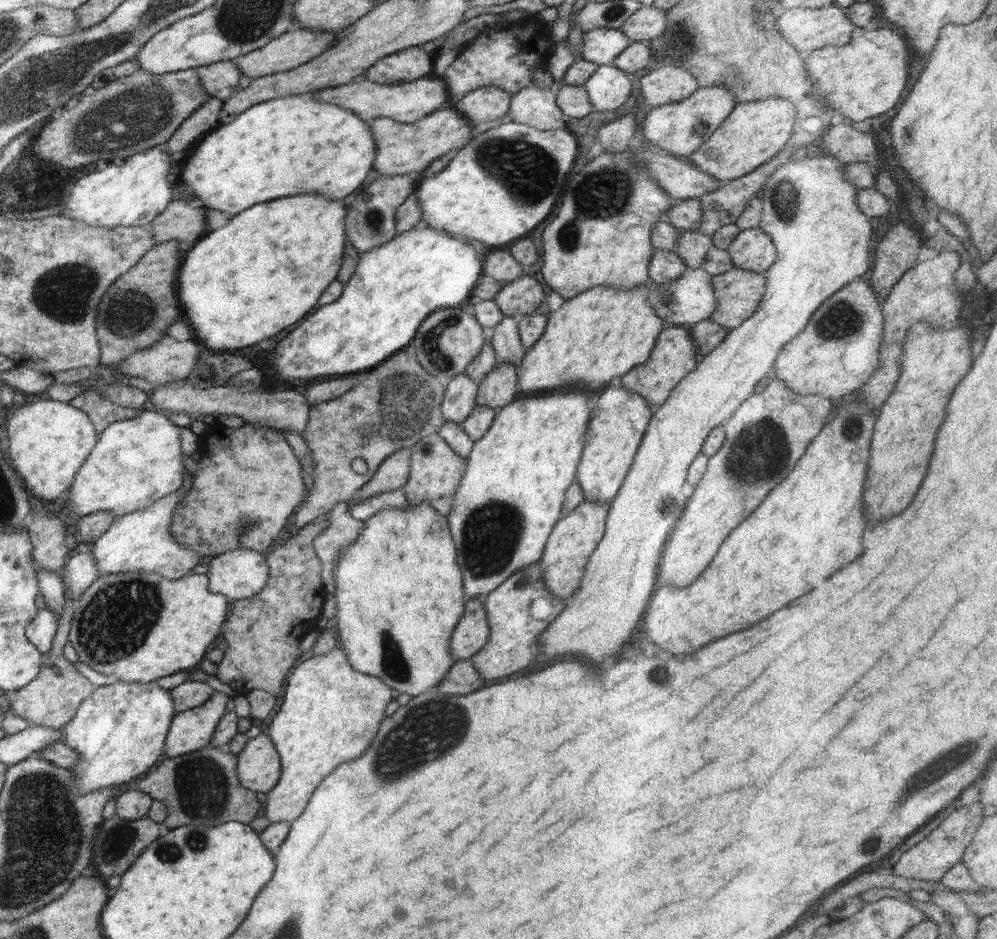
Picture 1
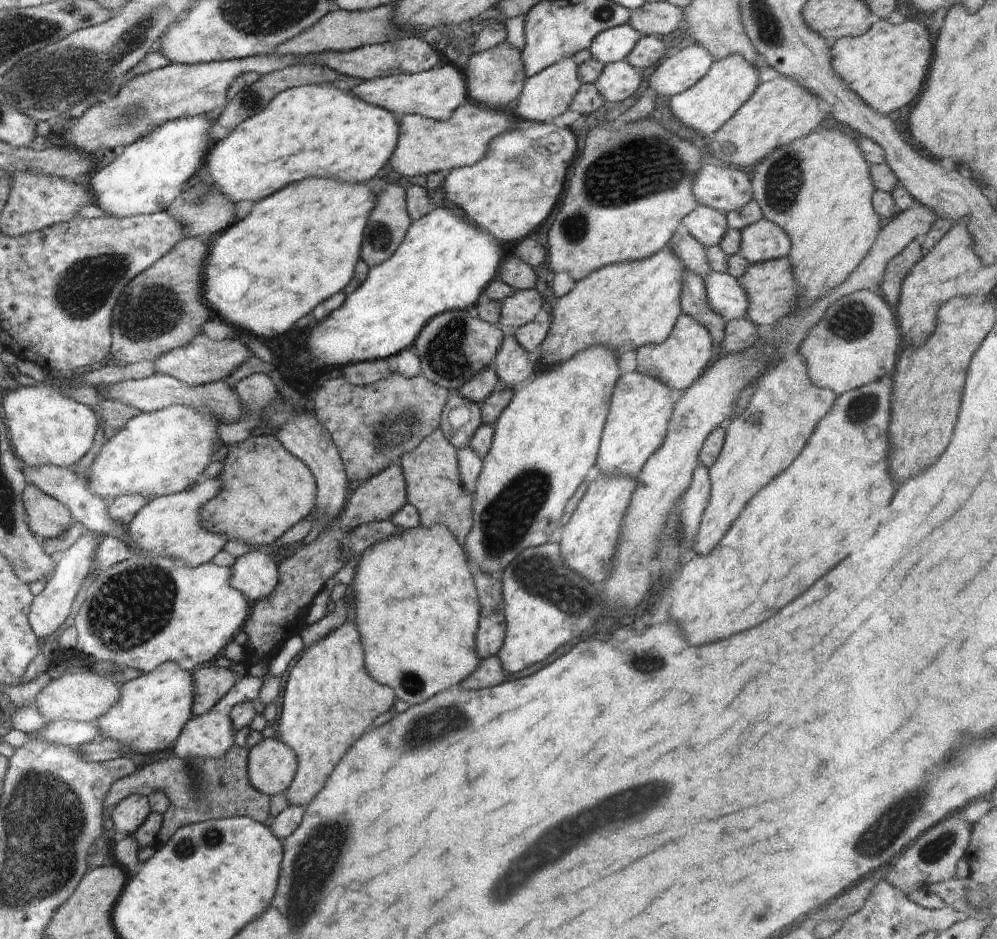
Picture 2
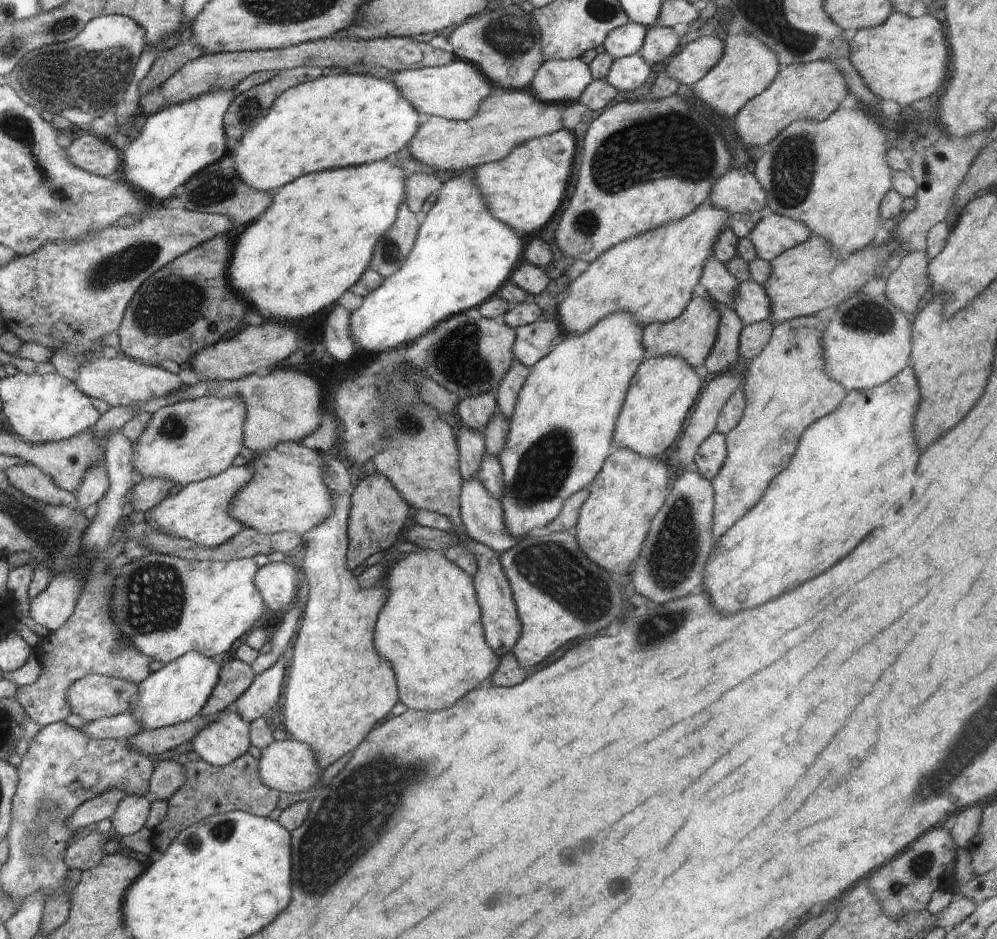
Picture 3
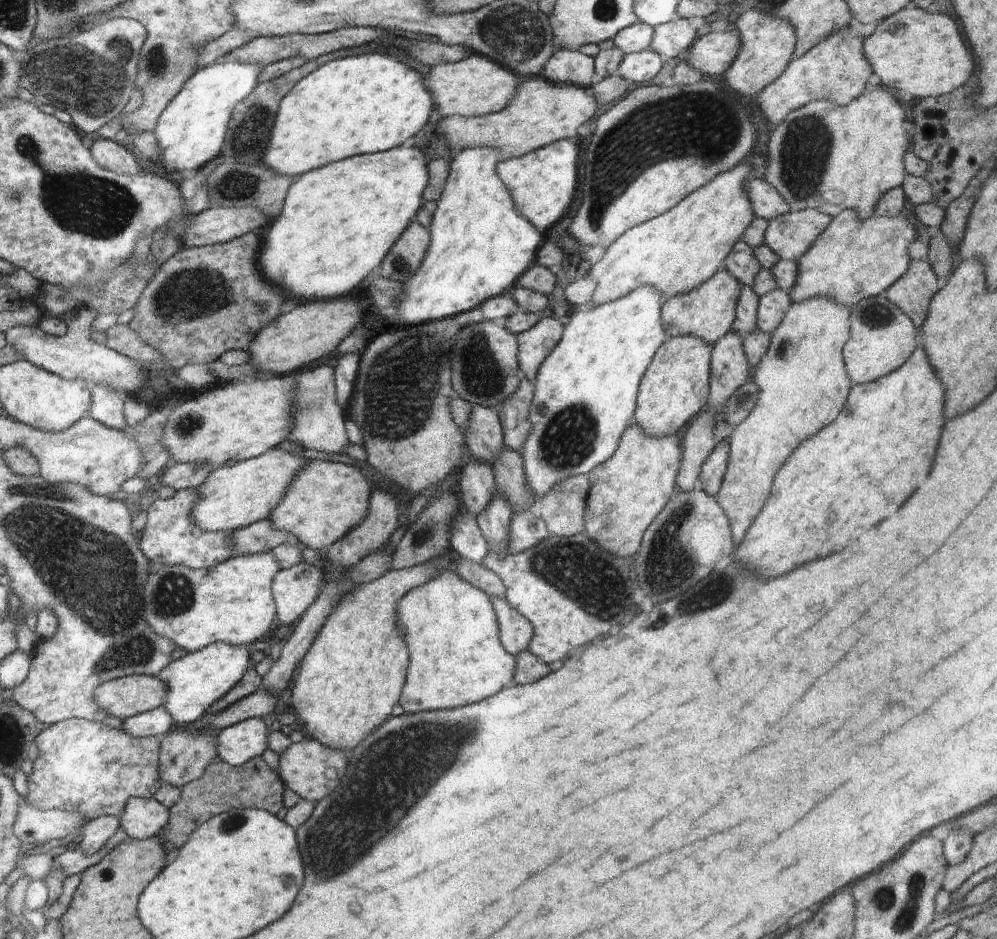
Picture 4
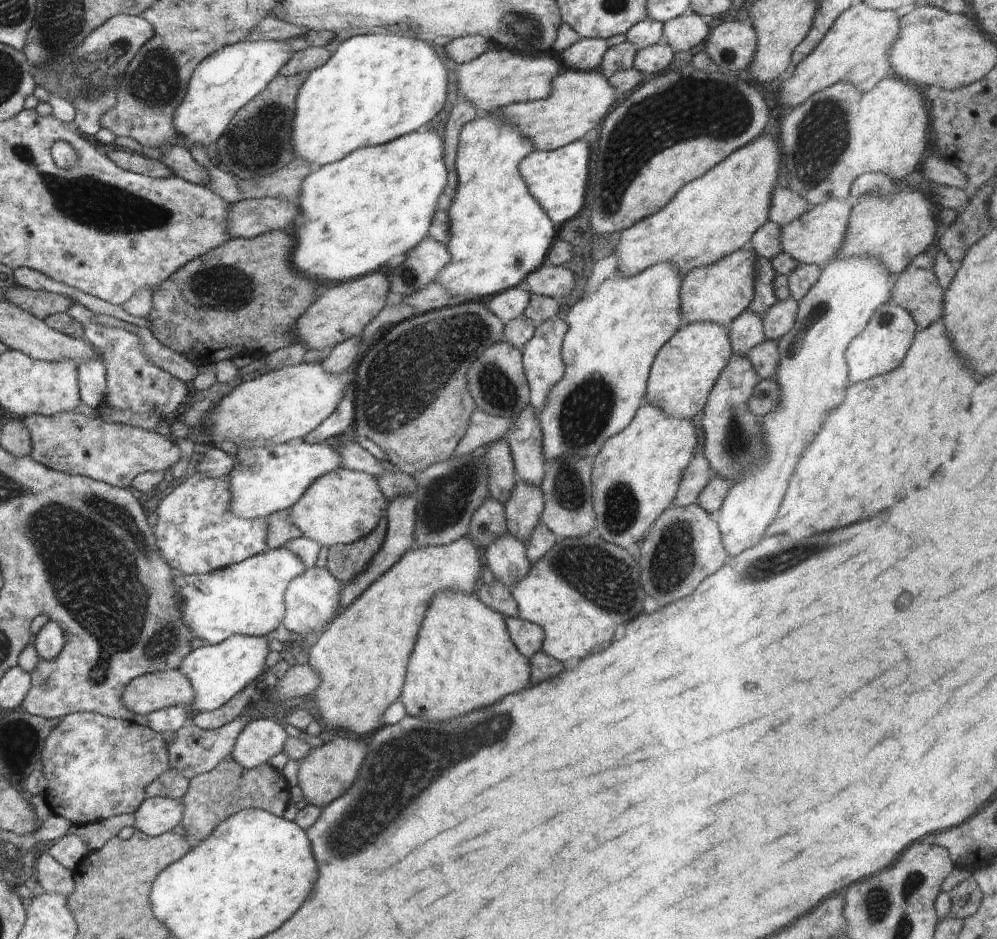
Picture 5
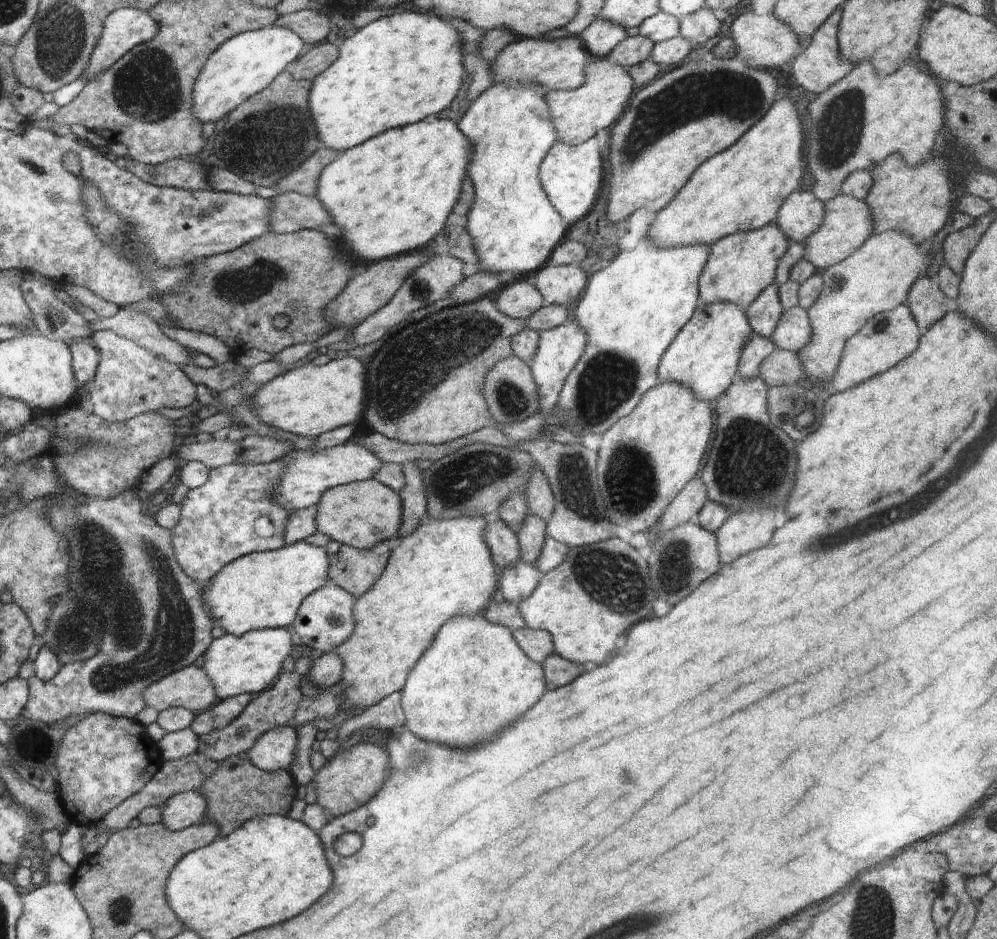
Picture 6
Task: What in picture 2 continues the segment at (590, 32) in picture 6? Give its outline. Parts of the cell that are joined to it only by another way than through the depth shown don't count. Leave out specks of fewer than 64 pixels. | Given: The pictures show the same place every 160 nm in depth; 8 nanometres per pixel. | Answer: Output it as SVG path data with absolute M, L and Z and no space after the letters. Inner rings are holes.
M563 58L528 77L518 97L514 116L524 123L544 123L568 111L573 94L582 84L577 75L577 66L571 58Z

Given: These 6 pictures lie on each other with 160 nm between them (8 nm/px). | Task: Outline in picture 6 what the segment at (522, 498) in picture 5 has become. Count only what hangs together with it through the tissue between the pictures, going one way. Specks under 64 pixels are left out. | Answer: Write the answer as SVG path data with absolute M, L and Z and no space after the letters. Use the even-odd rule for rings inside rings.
M528 512L521 527L515 530L520 547L520 558L534 566L547 537L546 525L547 522L543 518L536 513Z

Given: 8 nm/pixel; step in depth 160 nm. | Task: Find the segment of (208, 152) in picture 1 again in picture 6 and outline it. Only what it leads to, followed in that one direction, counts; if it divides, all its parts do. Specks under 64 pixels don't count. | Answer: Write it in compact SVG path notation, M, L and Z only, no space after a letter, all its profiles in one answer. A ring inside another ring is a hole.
M406 10L405 12L394 13L391 16L383 16L378 20L367 24L363 28L354 32L352 36L348 36L346 40L342 40L339 44L338 58L326 70L320 72L311 81L312 86L308 95L308 106L310 114L312 115L318 140L322 146L328 147L337 151L338 154L348 150L349 148L362 144L365 140L386 132L393 128L407 127L409 124L422 122L424 120L432 119L432 114L438 114L445 108L448 108L452 100L456 98L460 84L462 84L462 76L464 76L465 68L463 65L463 56L460 46L460 35L456 32L453 26L448 24L444 18L440 18L432 13L413 12Z

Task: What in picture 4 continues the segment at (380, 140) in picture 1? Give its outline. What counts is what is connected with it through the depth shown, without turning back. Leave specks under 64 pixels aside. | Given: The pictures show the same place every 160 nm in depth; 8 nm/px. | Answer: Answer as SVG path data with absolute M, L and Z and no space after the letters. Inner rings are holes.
M524 77L517 84L515 95L498 112L481 117L452 115L444 117L438 127L439 144L444 140L449 149L475 149L490 147L501 153L501 158L524 156L560 139L577 141L578 126L589 121L596 112L595 97L586 90L568 83L558 84L546 78Z

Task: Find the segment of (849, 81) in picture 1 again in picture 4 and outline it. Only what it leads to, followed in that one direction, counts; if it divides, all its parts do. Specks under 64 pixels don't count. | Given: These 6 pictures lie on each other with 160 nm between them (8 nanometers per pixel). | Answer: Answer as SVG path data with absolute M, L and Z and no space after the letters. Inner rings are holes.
M910 2L903 9L880 21L871 36L863 40L863 53L883 86L910 90L914 99L951 93L964 85L976 68L974 54L970 54L968 48L964 47L960 26L946 13L929 13L918 8L914 2Z

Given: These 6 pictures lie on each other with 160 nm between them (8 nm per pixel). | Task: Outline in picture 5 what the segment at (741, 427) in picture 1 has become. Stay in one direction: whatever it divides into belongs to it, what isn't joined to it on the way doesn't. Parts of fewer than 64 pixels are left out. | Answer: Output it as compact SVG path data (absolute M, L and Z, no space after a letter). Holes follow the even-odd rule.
M850 257L841 261L832 260L821 269L816 284L798 302L796 320L776 344L779 357L774 378L778 385L778 400L775 407L760 417L759 427L763 440L763 455L756 461L756 466L746 472L738 482L731 484L728 494L724 497L721 507L717 510L718 524L722 540L729 558L739 555L744 549L758 544L768 524L774 520L776 510L784 498L788 488L788 480L802 456L802 452L812 444L816 432L822 428L824 418L831 410L844 402L849 384L849 368L846 364L845 350L850 341L862 332L871 314L885 302L891 301L891 290L894 284L884 263L874 257Z

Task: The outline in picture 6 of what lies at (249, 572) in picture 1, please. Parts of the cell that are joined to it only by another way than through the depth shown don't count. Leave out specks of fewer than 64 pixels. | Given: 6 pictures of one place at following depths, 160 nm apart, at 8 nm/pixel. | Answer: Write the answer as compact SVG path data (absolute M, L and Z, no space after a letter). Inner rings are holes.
M328 579L320 588L305 596L297 608L293 625L301 642L318 652L333 652L333 648L346 640L353 631L355 625L354 603L355 598L348 591Z

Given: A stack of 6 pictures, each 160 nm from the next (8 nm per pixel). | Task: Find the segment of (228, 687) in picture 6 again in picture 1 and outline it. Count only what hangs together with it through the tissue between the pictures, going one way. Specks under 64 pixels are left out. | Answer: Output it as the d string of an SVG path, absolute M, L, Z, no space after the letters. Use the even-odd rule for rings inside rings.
M113 679L108 684L97 687L94 693L83 700L74 719L58 729L60 742L77 753L77 763L70 769L77 779L77 788L84 794L104 791L146 774L162 754L175 714L171 693L160 688L156 681L125 683Z

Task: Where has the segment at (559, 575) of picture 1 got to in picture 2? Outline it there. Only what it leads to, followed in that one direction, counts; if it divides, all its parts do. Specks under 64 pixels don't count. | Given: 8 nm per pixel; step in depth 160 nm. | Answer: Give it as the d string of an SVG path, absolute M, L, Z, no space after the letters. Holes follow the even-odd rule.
M600 473L586 489L570 520L563 525L558 543L563 563L590 584L602 585L609 575L611 560L619 539L620 523L636 485L633 478Z

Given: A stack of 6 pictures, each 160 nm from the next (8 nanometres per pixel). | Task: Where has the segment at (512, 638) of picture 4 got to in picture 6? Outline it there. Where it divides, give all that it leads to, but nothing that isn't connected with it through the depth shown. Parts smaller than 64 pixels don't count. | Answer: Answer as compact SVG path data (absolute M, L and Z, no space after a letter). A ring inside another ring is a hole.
M528 627L511 631L515 641L530 660L542 664L547 656L554 653L553 640L549 632Z

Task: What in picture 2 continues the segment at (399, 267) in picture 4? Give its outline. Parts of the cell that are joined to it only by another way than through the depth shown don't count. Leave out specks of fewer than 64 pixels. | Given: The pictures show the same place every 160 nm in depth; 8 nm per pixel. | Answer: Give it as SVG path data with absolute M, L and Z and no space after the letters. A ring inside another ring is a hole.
M398 184L386 185L386 188L375 196L375 205L367 216L363 230L363 243L360 245L360 258L369 267L384 262L396 252L411 222L412 220L407 213L404 188Z

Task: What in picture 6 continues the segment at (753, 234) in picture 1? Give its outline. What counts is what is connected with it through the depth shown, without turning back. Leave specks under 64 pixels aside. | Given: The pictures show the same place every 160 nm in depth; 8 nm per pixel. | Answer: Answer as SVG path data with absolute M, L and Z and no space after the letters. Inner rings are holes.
M842 194L824 203L825 213L819 227L805 238L804 259L810 261L816 270L823 272L829 266L848 258L873 234L873 220L865 200L856 200Z

